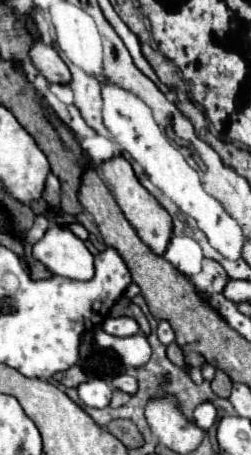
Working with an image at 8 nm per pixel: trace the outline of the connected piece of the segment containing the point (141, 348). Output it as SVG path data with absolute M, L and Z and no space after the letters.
M98 325L94 331L94 339L102 349L114 349L120 355L122 363L126 363L126 367L130 369L144 367L152 355L150 345L142 333L128 335L128 337L116 337L116 335L106 333L102 325Z

